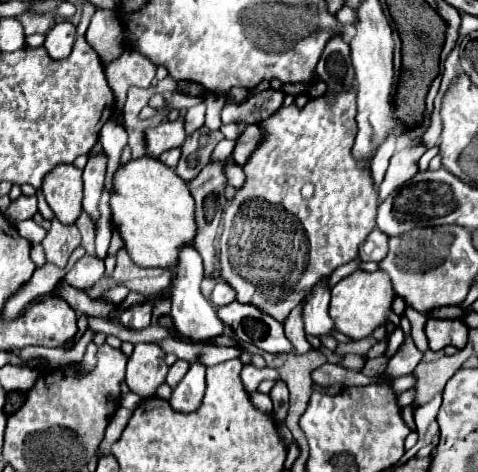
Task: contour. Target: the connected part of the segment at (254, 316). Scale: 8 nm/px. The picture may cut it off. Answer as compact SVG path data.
M233 301L221 307L217 317L231 325L239 339L253 343L267 353L291 353L283 323L273 319L271 315L265 315L265 311L261 311L259 307Z

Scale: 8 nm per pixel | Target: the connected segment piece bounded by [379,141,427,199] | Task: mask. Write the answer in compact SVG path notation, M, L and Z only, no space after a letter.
M411 143L409 147L397 151L387 167L383 183L379 185L379 199L385 199L395 187L409 181L419 171L419 159L427 151L427 147L419 143Z

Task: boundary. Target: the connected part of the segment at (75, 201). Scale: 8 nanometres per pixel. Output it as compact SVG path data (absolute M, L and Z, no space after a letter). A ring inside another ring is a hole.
M75 165L57 167L57 171L45 177L41 191L61 223L73 223L79 217L83 199L81 169Z

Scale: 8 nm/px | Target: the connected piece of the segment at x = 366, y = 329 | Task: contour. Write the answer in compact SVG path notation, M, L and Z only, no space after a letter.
M355 271L347 277L343 277L337 285L331 287L331 305L329 305L329 317L335 323L335 329L349 339L363 339L373 333L373 329L381 323L385 323L387 313L391 311L391 301L395 297L395 291L389 283L389 275L383 271L367 273L367 271Z

